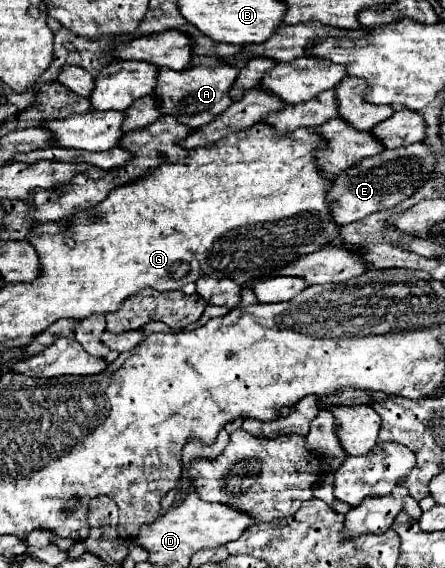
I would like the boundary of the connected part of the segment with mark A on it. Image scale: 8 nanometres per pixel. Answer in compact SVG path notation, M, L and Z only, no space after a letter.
M193 56L191 66L187 70L175 72L169 68L159 70L159 86L155 86L155 98L159 112L165 116L177 118L177 122L183 122L189 128L199 128L207 122L211 122L215 116L219 116L227 106L231 106L229 98L229 88L235 82L237 68L225 64L219 58L209 58L209 56Z

